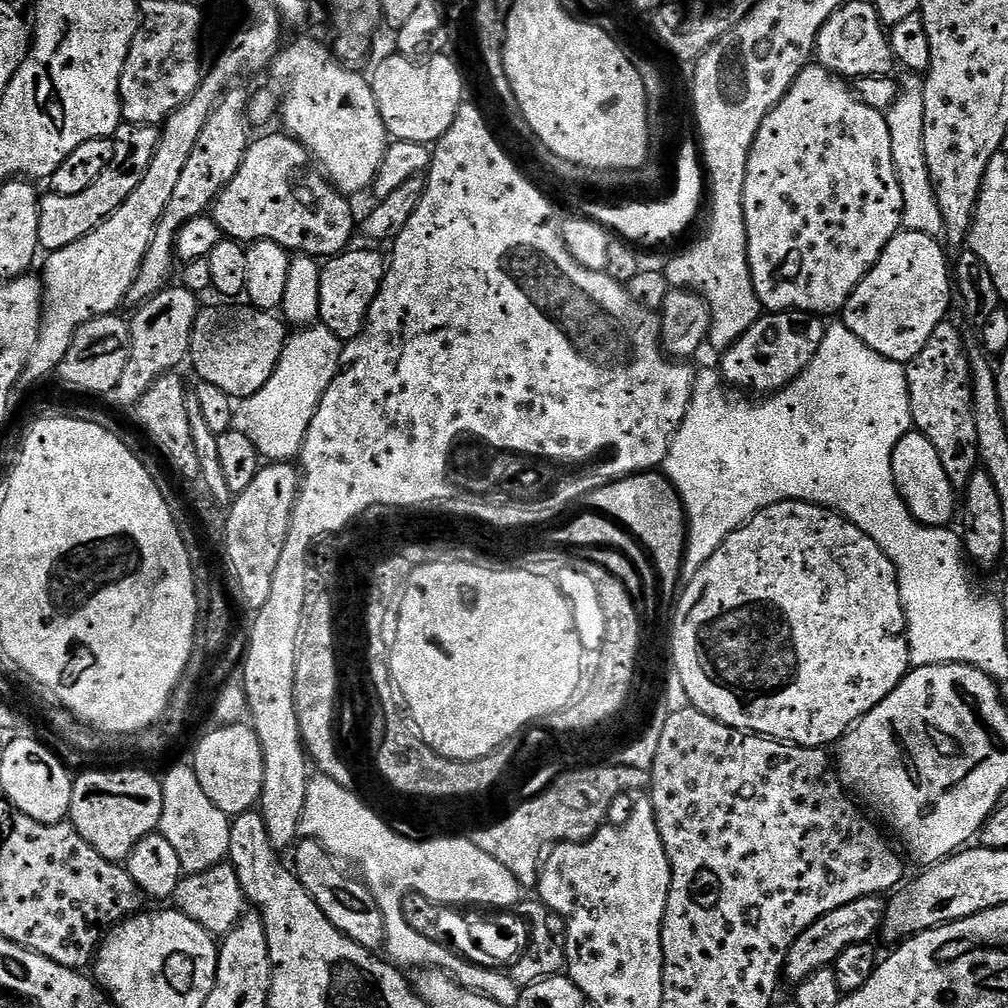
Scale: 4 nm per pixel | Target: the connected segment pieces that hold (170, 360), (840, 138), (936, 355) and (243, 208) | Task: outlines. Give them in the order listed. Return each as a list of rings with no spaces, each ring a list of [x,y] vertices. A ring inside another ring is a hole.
[[[169,286],[133,311],[136,313],[130,316],[130,362],[126,362],[126,370],[122,370],[122,378],[118,378],[114,393],[114,399],[122,407],[135,409],[146,390],[150,390],[158,378],[175,373],[176,367],[189,359],[194,322],[196,315],[202,311],[202,304],[196,300],[199,300],[197,293],[182,286]]]
[[[809,63],[801,70],[798,78],[790,86],[788,93],[766,114],[750,158],[746,162],[746,186],[744,187],[744,213],[746,214],[746,234],[748,235],[748,261],[754,290],[760,299],[761,309],[773,312],[824,312],[839,313],[846,306],[850,294],[860,285],[862,278],[878,262],[882,250],[902,228],[902,186],[898,186],[898,174],[894,170],[894,154],[890,154],[890,126],[885,113],[866,106],[850,87],[847,79],[841,78],[821,68],[819,63]]]
[[[951,319],[940,323],[930,334],[922,354],[909,360],[908,397],[915,431],[930,440],[942,460],[942,467],[949,482],[956,490],[962,490],[978,470],[978,430],[974,430],[974,406],[972,405],[972,362],[969,349],[964,349],[964,336],[952,325]]]
[[[287,134],[279,135],[264,136],[261,140],[253,139],[249,143],[238,174],[234,174],[231,182],[220,191],[216,203],[210,209],[212,221],[229,240],[269,240],[278,242],[278,246],[287,248],[292,254],[317,258],[339,256],[351,245],[348,243],[352,240],[352,231],[355,228],[357,231],[358,228],[358,220],[352,217],[352,208],[348,205],[349,197],[338,191],[331,180],[317,171],[312,153],[306,151],[294,137]]]

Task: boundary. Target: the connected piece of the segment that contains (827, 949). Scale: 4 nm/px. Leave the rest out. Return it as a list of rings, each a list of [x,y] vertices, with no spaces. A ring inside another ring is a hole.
[[[867,896],[858,898],[855,902],[846,902],[846,906],[838,906],[838,910],[830,910],[830,914],[822,914],[822,918],[818,918],[814,926],[798,934],[794,946],[790,946],[784,963],[783,979],[789,980],[789,985],[792,986],[801,984],[812,974],[818,974],[818,970],[831,968],[842,950],[875,941],[875,936],[883,929],[887,913],[888,904],[884,896]]]

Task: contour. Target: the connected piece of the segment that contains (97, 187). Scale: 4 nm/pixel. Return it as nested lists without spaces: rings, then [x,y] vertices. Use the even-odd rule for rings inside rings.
[[[121,123],[114,137],[114,158],[110,166],[106,166],[106,170],[98,174],[98,182],[94,182],[94,186],[82,190],[82,194],[41,195],[38,238],[45,253],[57,252],[70,246],[70,242],[78,242],[78,238],[90,234],[90,230],[97,228],[105,218],[114,214],[114,210],[118,210],[118,206],[122,206],[122,202],[126,202],[126,198],[130,198],[130,193],[138,187],[138,182],[146,178],[146,170],[150,170],[150,162],[160,145],[160,133],[161,129],[151,124]]]

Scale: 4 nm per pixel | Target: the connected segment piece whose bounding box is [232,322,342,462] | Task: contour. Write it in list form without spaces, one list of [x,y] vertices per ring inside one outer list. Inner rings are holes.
[[[319,322],[293,331],[284,341],[284,353],[274,374],[270,374],[270,382],[237,407],[233,429],[246,434],[265,461],[292,462],[299,457],[322,394],[340,373],[341,351],[342,341]]]

